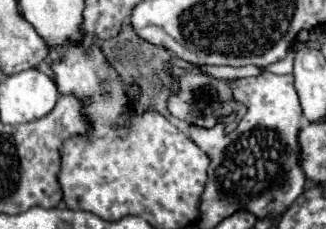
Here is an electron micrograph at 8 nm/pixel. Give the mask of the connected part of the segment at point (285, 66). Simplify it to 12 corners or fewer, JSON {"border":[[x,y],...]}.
{"border":[[294,53],[270,65],[268,71],[292,73]]}

